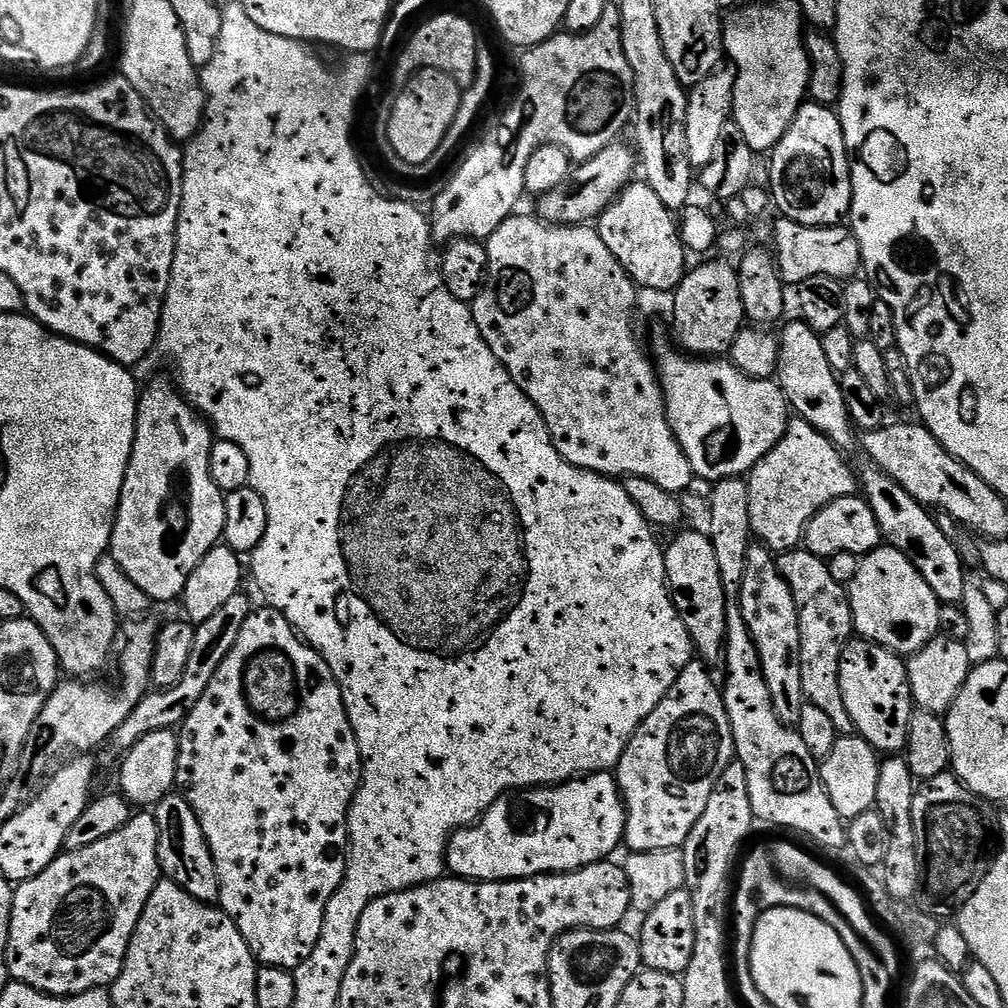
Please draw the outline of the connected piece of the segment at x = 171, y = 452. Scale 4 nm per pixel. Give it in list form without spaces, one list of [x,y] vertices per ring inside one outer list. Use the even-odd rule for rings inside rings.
[[[160,380],[141,391],[136,405],[136,433],[126,478],[116,511],[116,525],[112,528],[110,555],[126,570],[149,601],[176,600],[184,594],[184,587],[198,562],[206,558],[210,549],[221,543],[226,522],[225,493],[221,492],[210,474],[210,450],[214,432],[204,416],[196,411],[175,387]]]

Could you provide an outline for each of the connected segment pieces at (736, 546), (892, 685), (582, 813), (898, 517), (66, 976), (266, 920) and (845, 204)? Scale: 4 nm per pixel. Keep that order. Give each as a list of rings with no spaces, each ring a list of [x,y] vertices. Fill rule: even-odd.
[[[731,476],[729,480],[715,481],[712,501],[708,508],[708,525],[706,531],[714,546],[714,555],[718,557],[718,570],[724,583],[724,597],[727,598],[726,638],[724,639],[723,667],[728,667],[728,677],[722,680],[724,705],[730,718],[732,737],[736,743],[735,759],[746,770],[746,782],[750,790],[750,806],[753,817],[757,821],[769,820],[780,828],[793,828],[804,836],[809,836],[816,844],[824,848],[844,848],[846,844],[846,824],[840,819],[838,810],[834,810],[834,802],[830,802],[830,794],[826,794],[826,786],[820,777],[820,764],[806,750],[806,742],[802,742],[799,731],[795,727],[781,722],[772,705],[770,690],[766,686],[764,671],[760,668],[760,655],[756,649],[754,638],[746,626],[746,618],[742,618],[740,609],[740,591],[742,578],[748,561],[748,550],[753,543],[750,526],[750,490],[747,479]]]
[[[863,638],[849,640],[840,663],[842,702],[846,702],[846,714],[854,722],[856,732],[880,754],[900,754],[907,749],[910,718],[914,711],[912,691],[908,681],[908,665],[890,650]]]
[[[611,771],[594,772],[587,776],[543,788],[529,788],[498,797],[494,806],[484,811],[475,824],[461,828],[448,841],[446,868],[453,877],[477,882],[525,880],[531,876],[576,872],[591,864],[609,859],[624,839],[626,809],[620,786]]]
[[[864,462],[860,472],[858,468],[858,484],[859,487],[860,484],[864,487],[862,495],[867,500],[870,510],[874,510],[874,516],[878,518],[881,537],[891,547],[897,548],[902,554],[906,554],[906,558],[910,558],[910,562],[914,562],[914,566],[922,574],[922,578],[926,578],[926,586],[930,586],[930,590],[934,590],[934,594],[940,599],[941,604],[960,604],[965,589],[963,582],[964,562],[951,540],[938,530],[935,515],[925,505],[919,504],[902,485],[894,482],[894,478],[890,478],[890,474],[882,471],[877,464]]]
[[[148,810],[137,811],[122,830],[114,830],[82,850],[57,856],[42,874],[23,881],[12,893],[6,950],[9,977],[48,996],[77,996],[107,989],[122,974],[138,918],[142,918],[142,910],[161,878],[158,822]]]
[[[267,606],[257,607],[250,614],[250,618],[246,618],[246,626],[242,626],[242,634],[238,634],[238,642],[234,642],[234,650],[230,650],[230,654],[226,654],[226,662],[222,662],[222,666],[218,666],[218,674],[214,674],[214,679],[210,681],[210,686],[206,686],[206,694],[202,694],[202,699],[199,700],[198,706],[194,706],[192,713],[186,717],[183,724],[179,725],[178,735],[180,737],[180,749],[178,750],[176,788],[179,795],[185,796],[190,802],[190,806],[202,826],[202,834],[210,846],[210,854],[214,858],[214,866],[218,870],[218,882],[220,883],[219,907],[223,908],[224,913],[231,918],[234,926],[238,926],[242,938],[246,938],[246,942],[250,946],[252,955],[256,957],[261,965],[269,968],[295,970],[299,964],[306,962],[306,958],[310,958],[310,954],[314,954],[314,946],[318,942],[318,934],[322,934],[322,918],[326,914],[326,902],[330,902],[334,890],[338,890],[344,880],[344,871],[348,865],[347,851],[350,847],[348,843],[348,812],[352,808],[352,799],[356,796],[356,791],[360,789],[360,773],[364,771],[364,762],[360,758],[356,735],[348,721],[348,711],[340,693],[340,684],[334,678],[330,666],[320,657],[320,653],[311,644],[302,639],[300,633],[293,628],[292,623],[286,617],[280,612],[275,612],[273,608]]]
[[[806,102],[798,110],[790,130],[770,153],[772,200],[779,215],[802,226],[831,228],[852,211],[852,162],[842,134],[840,117],[827,104]]]

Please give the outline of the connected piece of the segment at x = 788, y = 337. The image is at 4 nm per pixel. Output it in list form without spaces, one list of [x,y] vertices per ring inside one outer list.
[[[799,318],[793,320],[793,324],[785,323],[783,325],[783,328],[785,327],[784,334],[779,337],[780,367],[778,369],[778,383],[780,389],[784,391],[784,397],[788,399],[791,411],[799,419],[805,420],[810,426],[814,426],[814,430],[818,430],[823,434],[841,452],[851,453],[850,450],[855,444],[857,447],[858,432],[846,410],[846,398],[842,398],[840,376],[832,369],[830,362],[826,362],[826,353],[823,352],[822,342],[820,341],[821,333],[815,332],[811,326]]]

